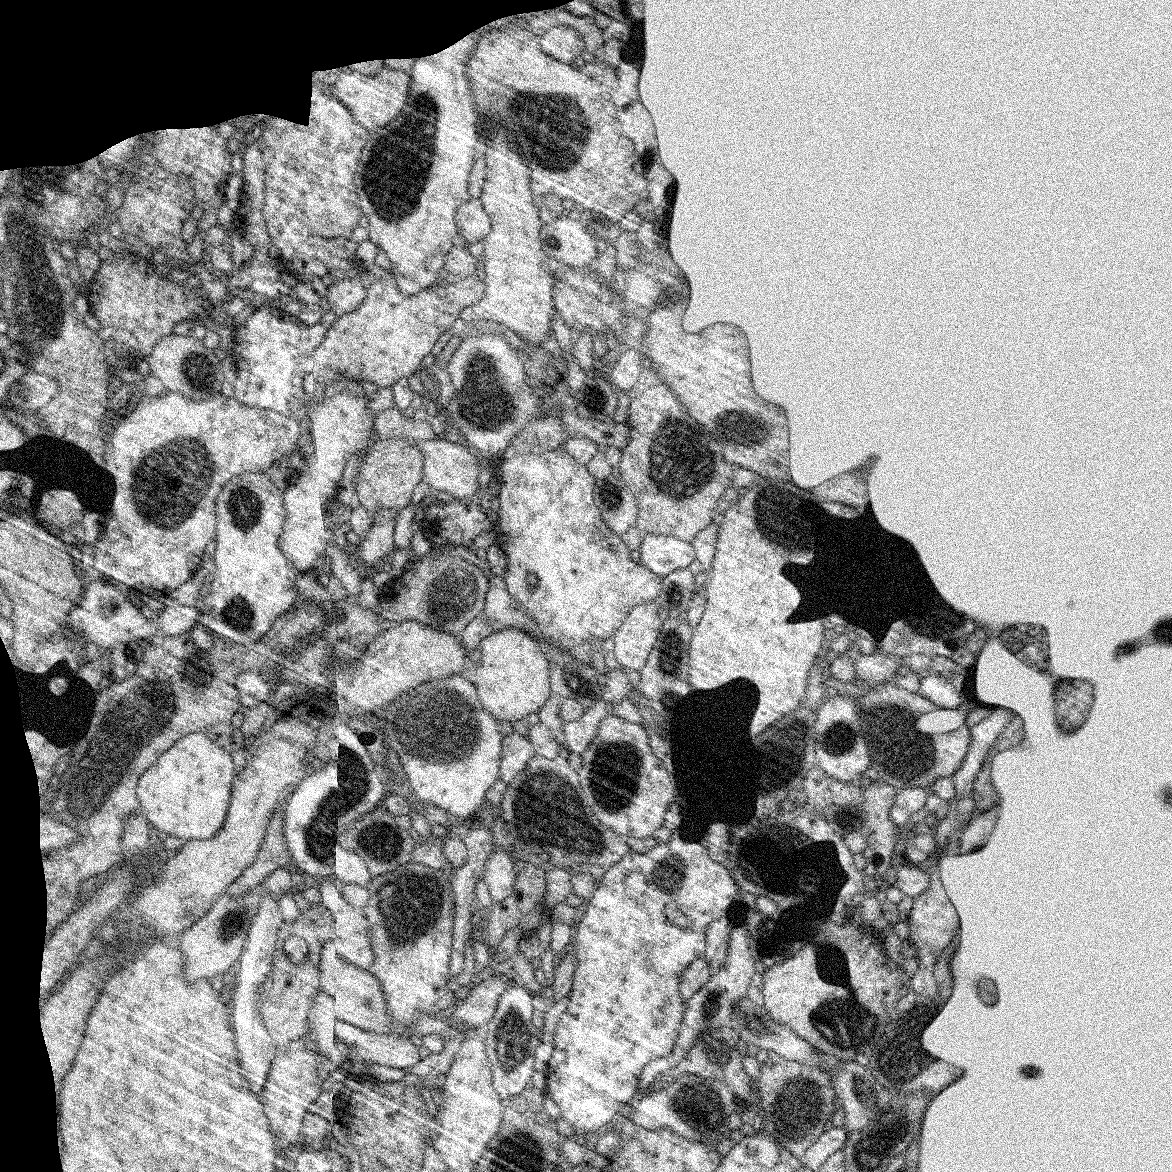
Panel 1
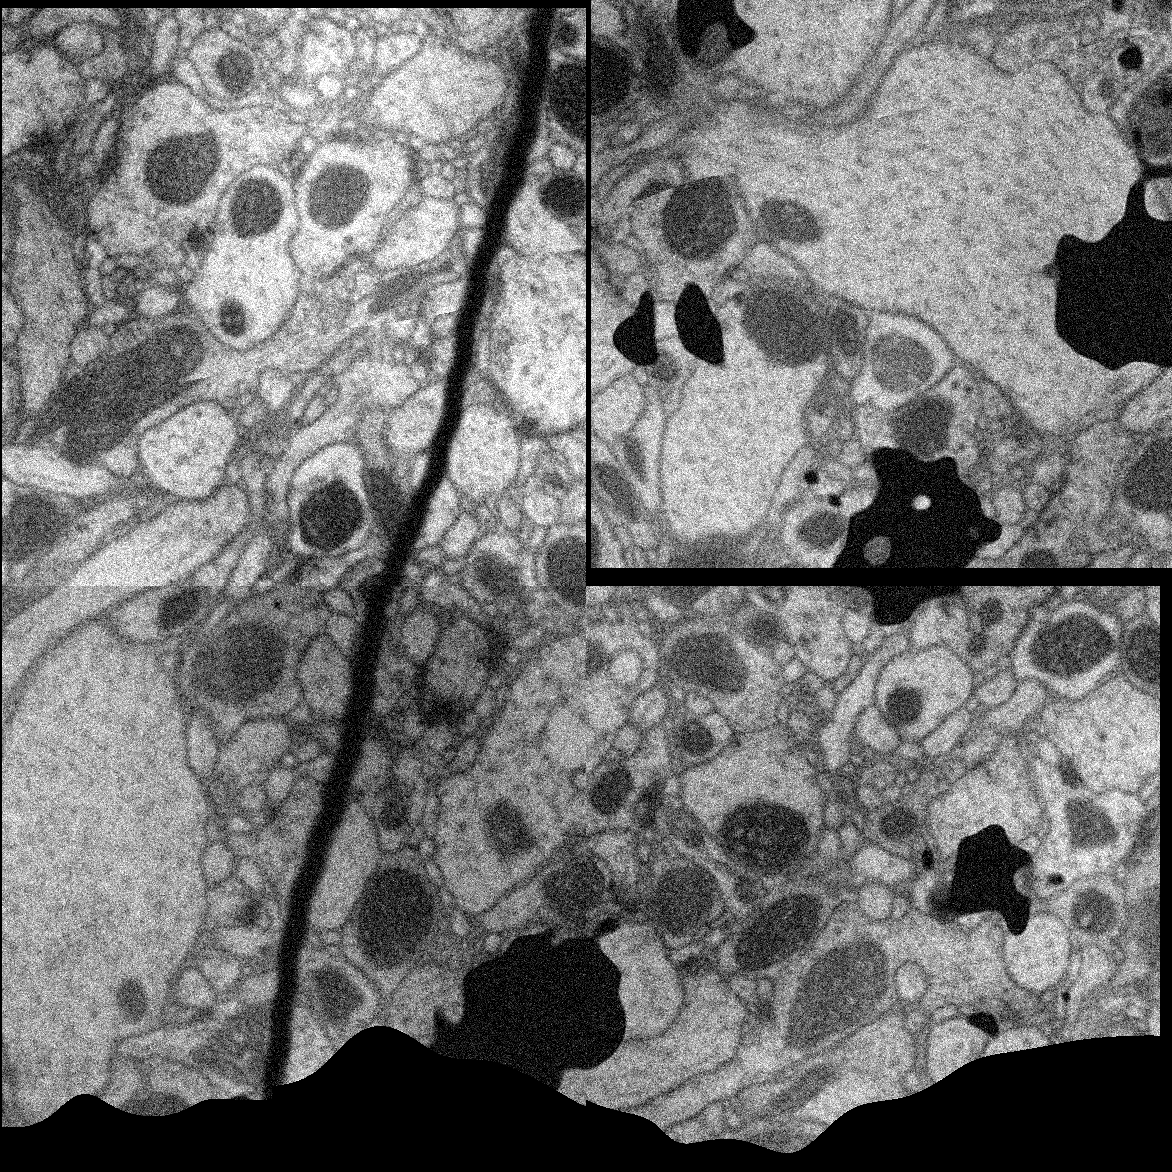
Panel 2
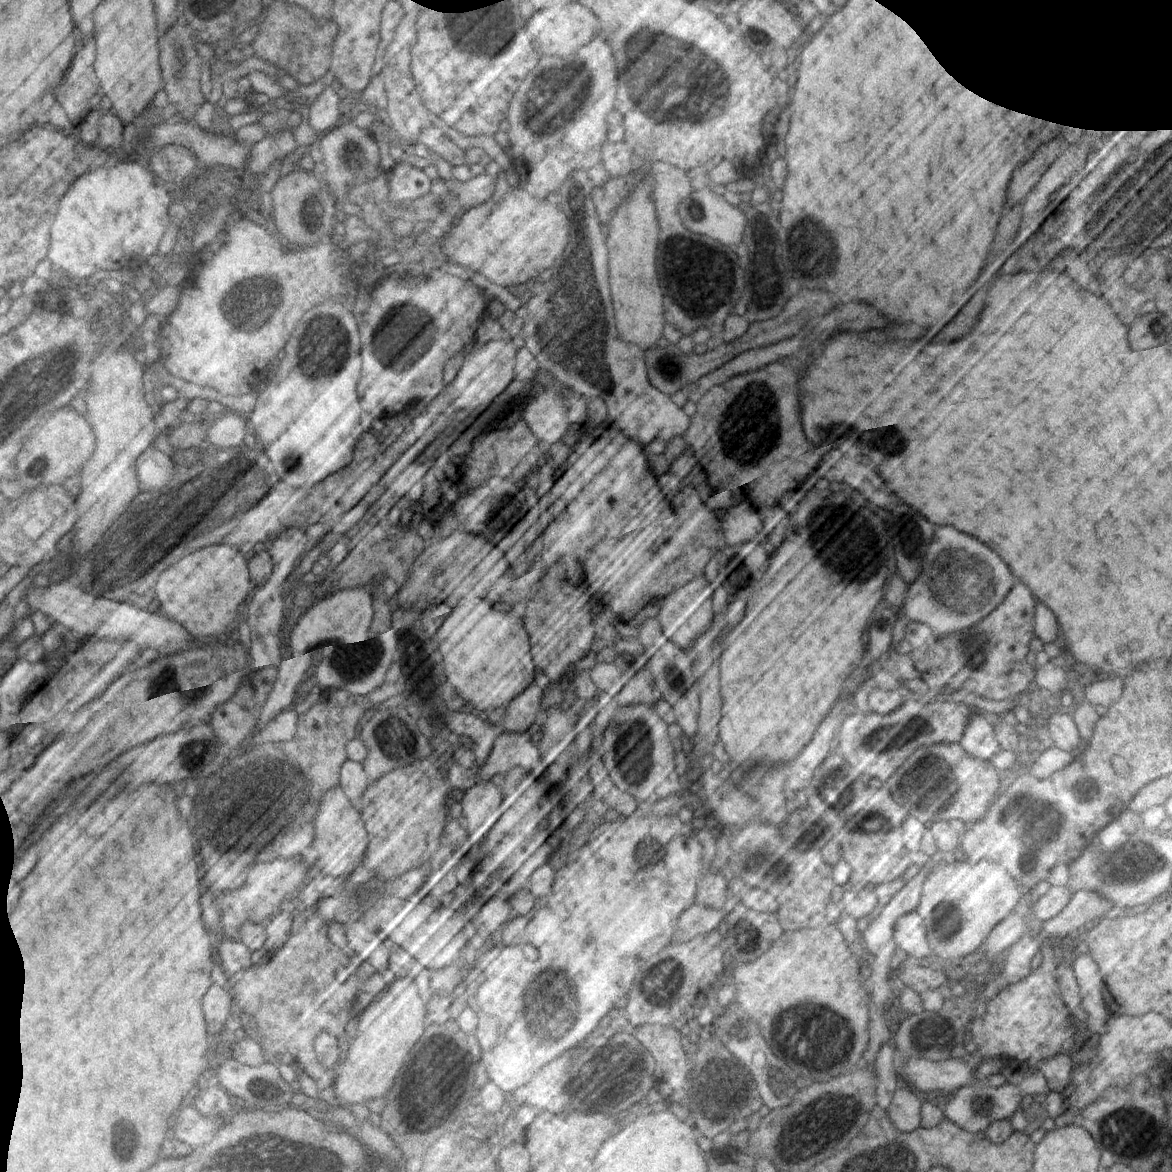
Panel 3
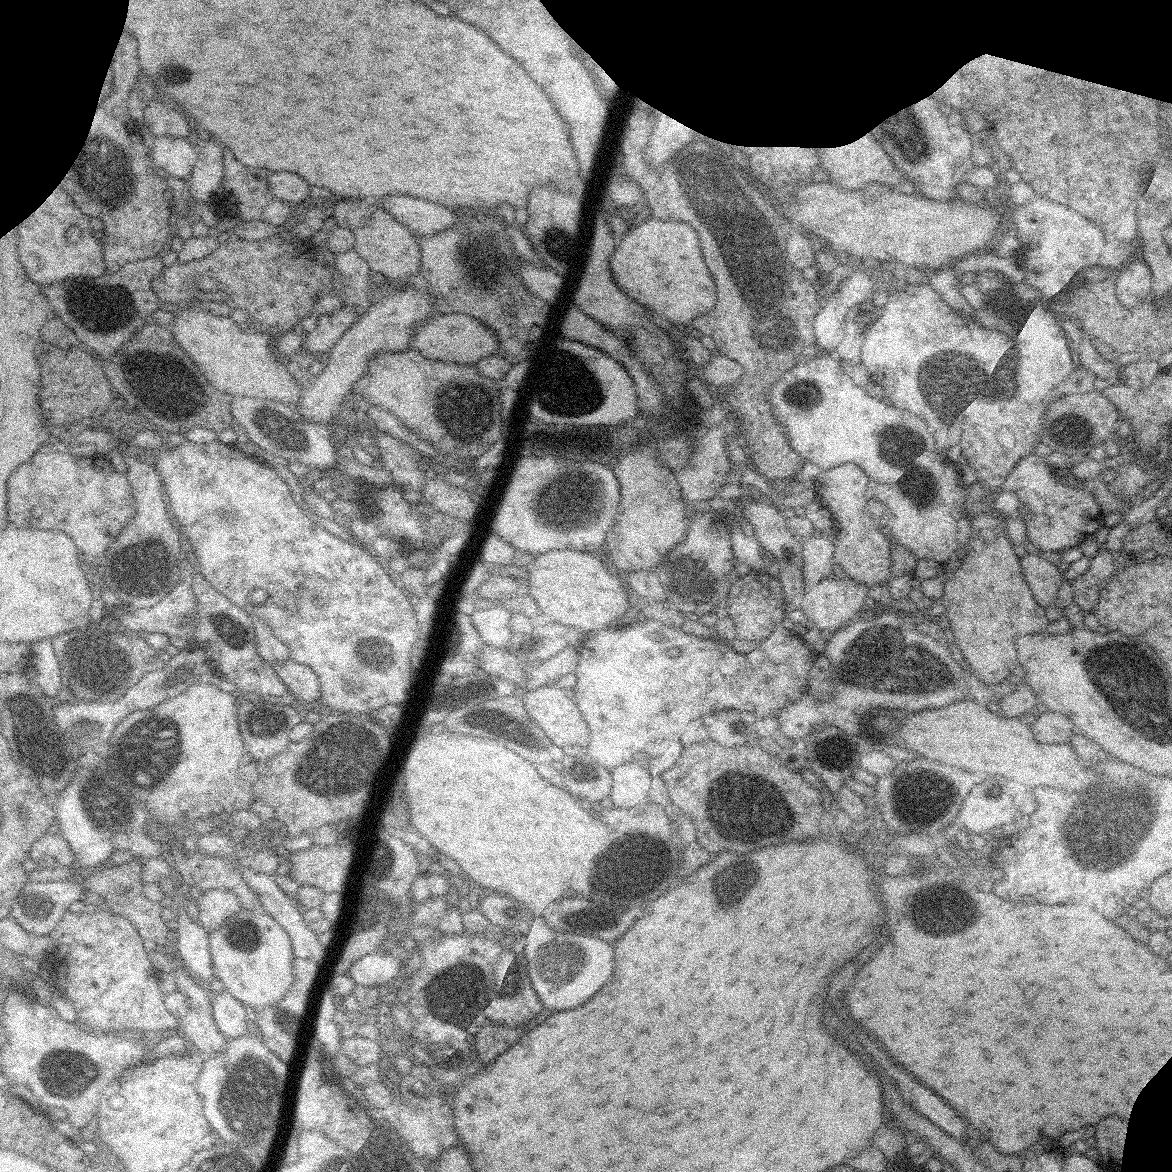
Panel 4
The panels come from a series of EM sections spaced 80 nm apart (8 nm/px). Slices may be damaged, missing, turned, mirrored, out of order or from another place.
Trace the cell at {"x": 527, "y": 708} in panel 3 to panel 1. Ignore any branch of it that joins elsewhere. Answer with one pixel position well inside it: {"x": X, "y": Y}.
{"x": 517, "y": 753}

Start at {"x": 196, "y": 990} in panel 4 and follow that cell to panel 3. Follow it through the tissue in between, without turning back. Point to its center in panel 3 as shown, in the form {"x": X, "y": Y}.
{"x": 1085, "y": 906}

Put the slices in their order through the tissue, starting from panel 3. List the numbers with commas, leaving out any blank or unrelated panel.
3, 2, 4, 1

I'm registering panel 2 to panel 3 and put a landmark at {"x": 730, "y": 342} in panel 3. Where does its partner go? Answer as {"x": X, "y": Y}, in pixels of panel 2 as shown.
{"x": 625, "y": 139}

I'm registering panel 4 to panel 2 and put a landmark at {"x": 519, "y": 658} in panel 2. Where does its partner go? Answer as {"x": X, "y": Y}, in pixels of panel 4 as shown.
{"x": 400, "y": 575}

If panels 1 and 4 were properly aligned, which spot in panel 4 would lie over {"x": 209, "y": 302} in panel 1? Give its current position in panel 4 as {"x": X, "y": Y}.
{"x": 1134, "y": 473}

